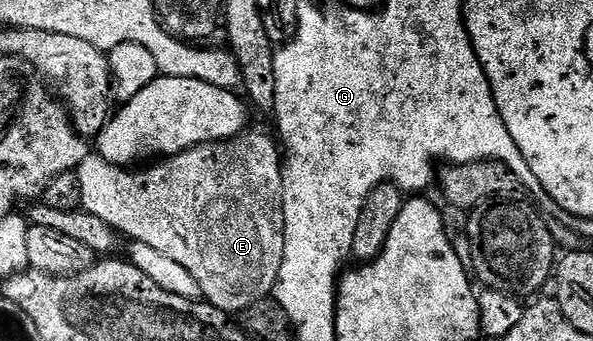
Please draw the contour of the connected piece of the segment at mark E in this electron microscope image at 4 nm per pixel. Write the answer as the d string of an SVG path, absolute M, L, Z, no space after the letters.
M248 129L235 139L225 139L222 143L202 143L189 148L188 151L160 158L142 169L119 167L116 163L105 161L97 153L88 154L86 161L77 169L81 181L82 210L93 213L93 217L101 217L101 221L114 227L116 232L122 233L124 236L126 236L125 234L129 235L130 240L145 245L153 245L153 249L165 253L165 257L173 257L173 261L177 261L179 265L185 265L185 269L189 269L196 281L199 282L202 294L212 307L217 307L228 313L234 313L234 311L242 313L260 303L261 300L268 298L278 288L279 276L283 274L283 259L286 257L286 233L283 219L285 163L281 158L280 144L276 140L275 143L269 136L262 135L261 132L254 131L254 129Z

